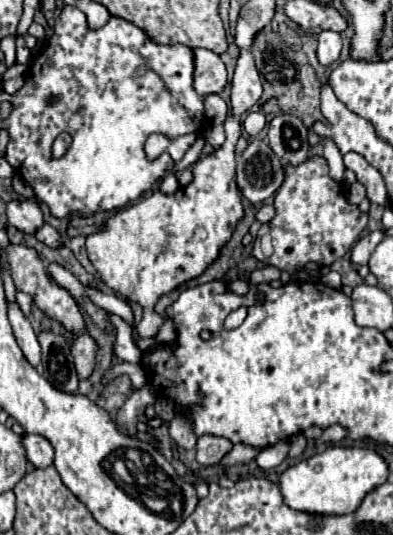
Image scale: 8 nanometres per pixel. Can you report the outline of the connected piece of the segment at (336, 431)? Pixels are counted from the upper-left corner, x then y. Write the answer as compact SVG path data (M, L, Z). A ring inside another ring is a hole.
M331 425L331 427L325 429L323 435L319 437L319 445L323 445L323 443L339 443L345 435L347 435L347 431L345 431L341 425Z

